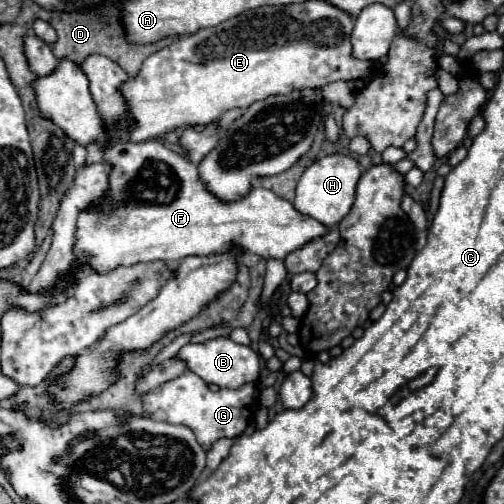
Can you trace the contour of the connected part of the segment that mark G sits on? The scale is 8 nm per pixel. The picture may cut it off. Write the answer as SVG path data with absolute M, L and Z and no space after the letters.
M185 372L185 374L177 376L175 380L165 382L161 386L161 390L145 394L143 410L149 414L163 410L167 414L167 422L189 426L195 432L199 444L207 450L219 438L239 436L245 430L245 426L253 420L253 414L257 410L257 386L247 384L237 390L211 392L209 386L197 374Z

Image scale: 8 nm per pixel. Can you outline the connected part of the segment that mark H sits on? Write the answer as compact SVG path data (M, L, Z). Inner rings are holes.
M331 154L331 156L319 158L303 172L303 176L297 184L297 196L293 200L293 206L299 212L319 220L325 226L337 226L341 222L341 218L353 206L355 186L359 182L359 178L361 178L361 168L355 158L345 156L345 154Z

